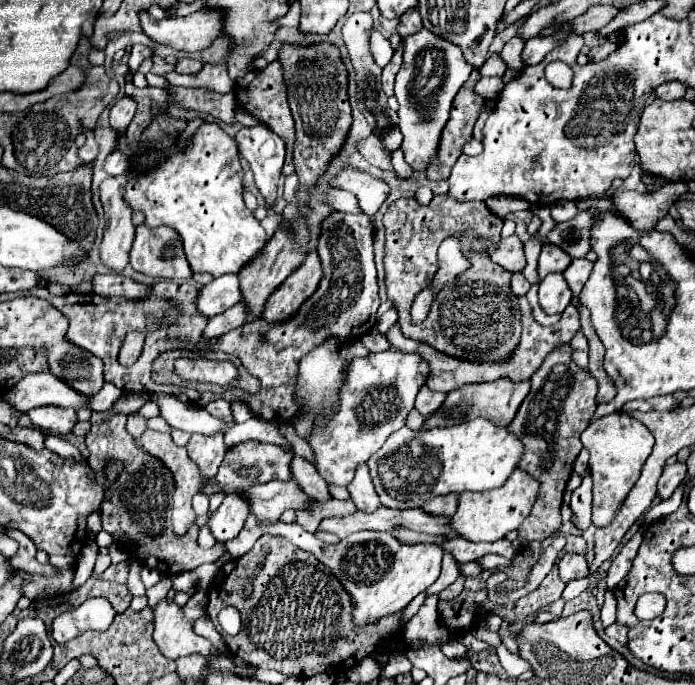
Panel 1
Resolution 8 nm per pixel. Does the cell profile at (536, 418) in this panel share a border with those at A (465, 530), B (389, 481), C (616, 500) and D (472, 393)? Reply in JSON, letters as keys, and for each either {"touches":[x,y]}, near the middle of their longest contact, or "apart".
{"A":{"touches":[536,496]},"B":{"touches":[521,444]},"C":{"touches":[581,433]},"D":{"touches":[521,403]}}

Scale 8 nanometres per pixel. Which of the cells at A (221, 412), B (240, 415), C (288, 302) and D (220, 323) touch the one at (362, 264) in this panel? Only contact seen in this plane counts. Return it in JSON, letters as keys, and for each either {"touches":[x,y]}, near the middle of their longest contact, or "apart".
{"A":{"touches":[224,399]},"B":{"touches":[244,404]},"C":{"touches":[305,301]},"D":{"touches":[229,331]}}

